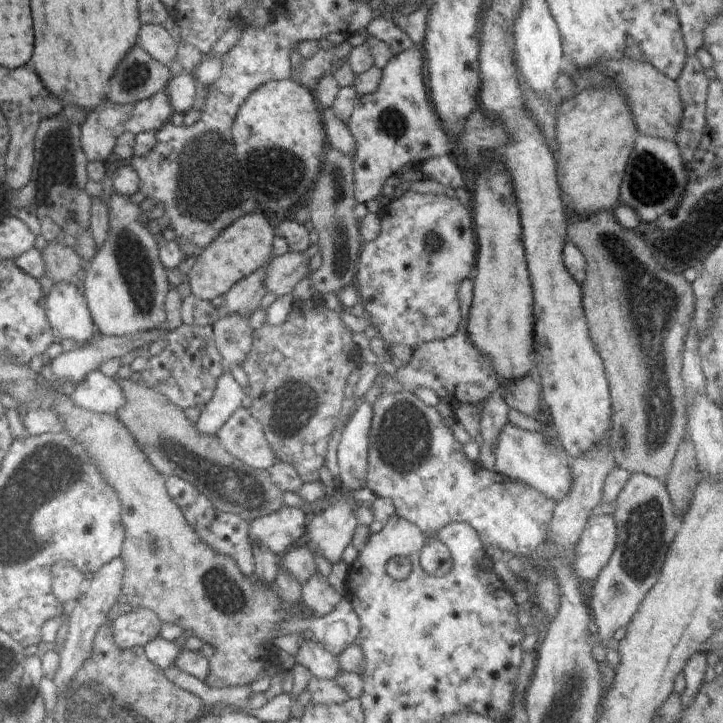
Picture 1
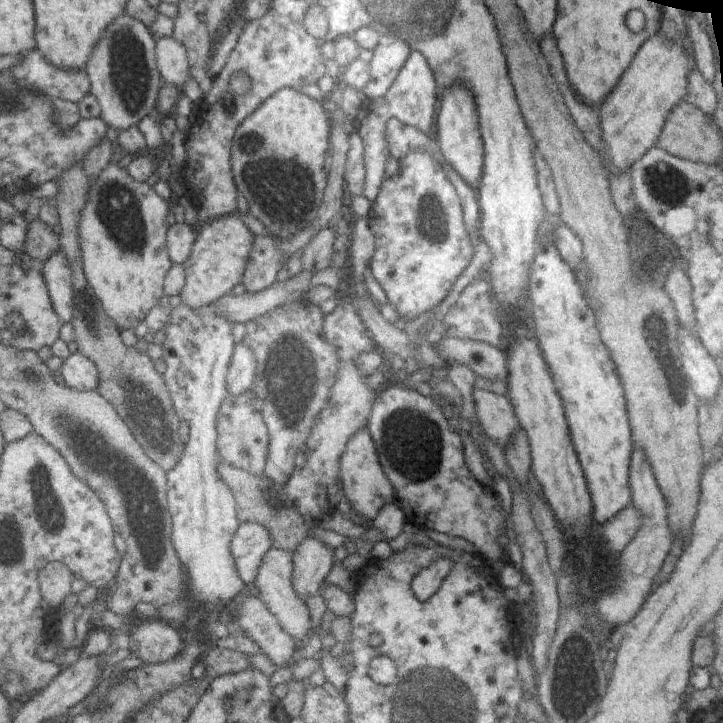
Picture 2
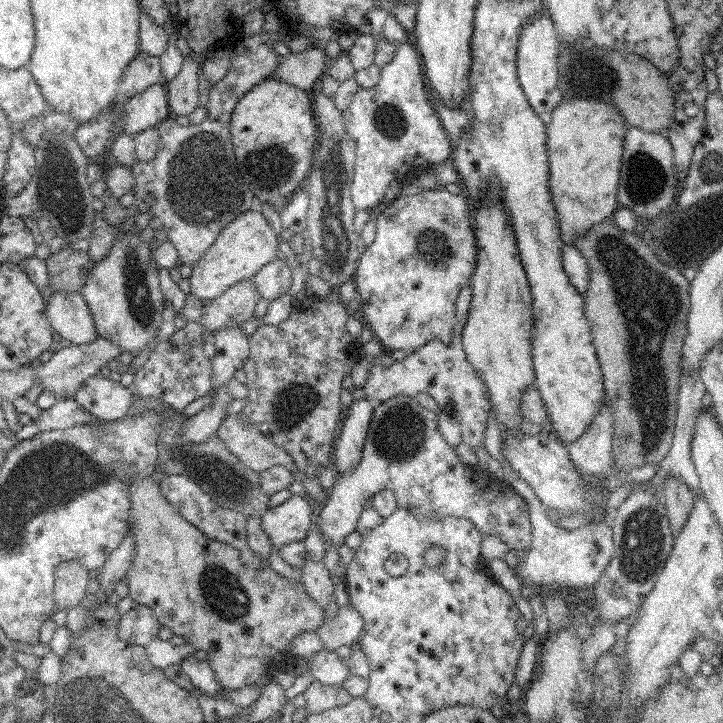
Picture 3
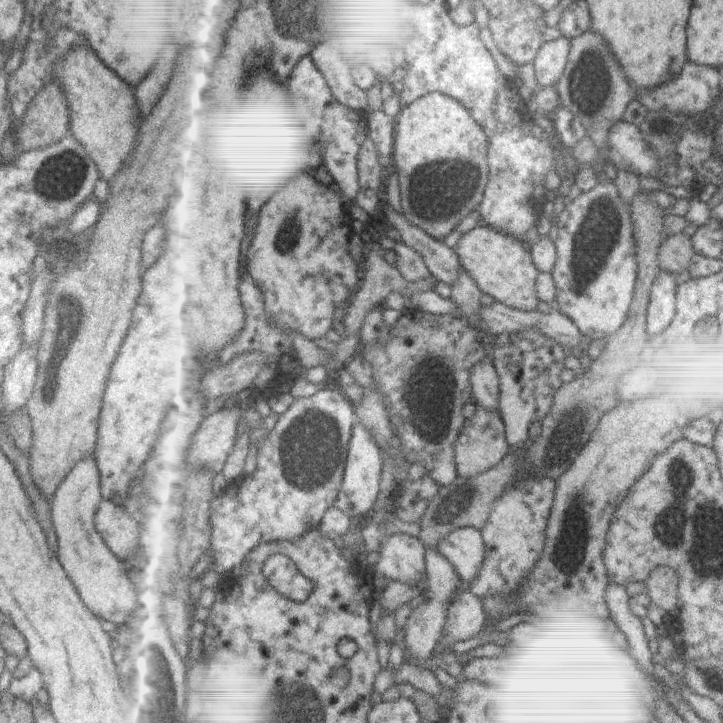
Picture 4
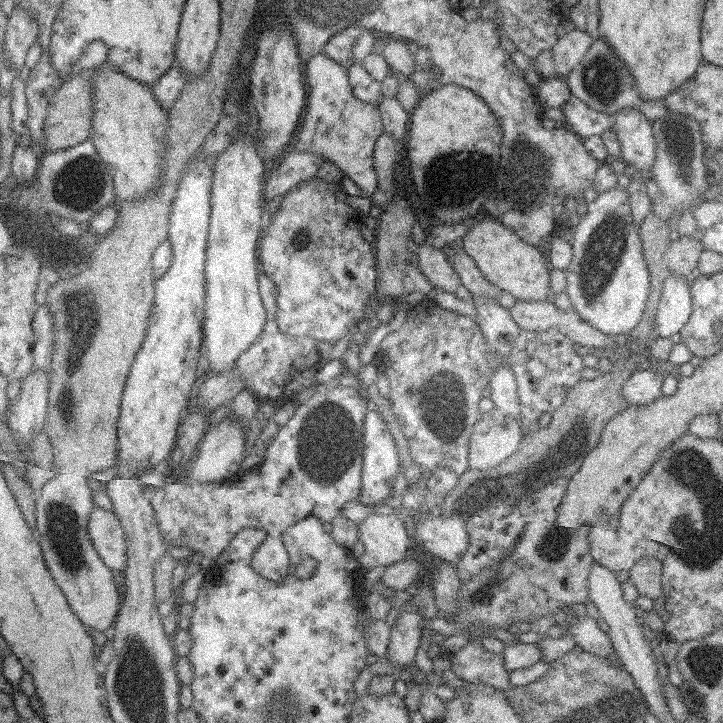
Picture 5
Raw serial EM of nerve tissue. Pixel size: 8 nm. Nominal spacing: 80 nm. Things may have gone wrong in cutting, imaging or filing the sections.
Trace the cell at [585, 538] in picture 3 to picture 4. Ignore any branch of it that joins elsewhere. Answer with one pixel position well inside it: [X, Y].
[118, 530]

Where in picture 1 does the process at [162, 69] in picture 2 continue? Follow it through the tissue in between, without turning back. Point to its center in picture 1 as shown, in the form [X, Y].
[154, 39]

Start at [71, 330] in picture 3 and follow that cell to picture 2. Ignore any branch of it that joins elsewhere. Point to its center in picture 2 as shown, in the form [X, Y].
[58, 277]

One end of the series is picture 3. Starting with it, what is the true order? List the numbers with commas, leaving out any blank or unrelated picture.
3, 1, 5, 4, 2

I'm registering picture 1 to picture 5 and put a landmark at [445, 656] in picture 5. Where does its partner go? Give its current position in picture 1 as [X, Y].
[264, 658]

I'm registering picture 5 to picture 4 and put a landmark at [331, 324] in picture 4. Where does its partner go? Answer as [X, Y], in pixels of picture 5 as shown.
[345, 319]

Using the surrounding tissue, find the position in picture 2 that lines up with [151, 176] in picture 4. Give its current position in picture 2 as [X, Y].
[573, 183]

